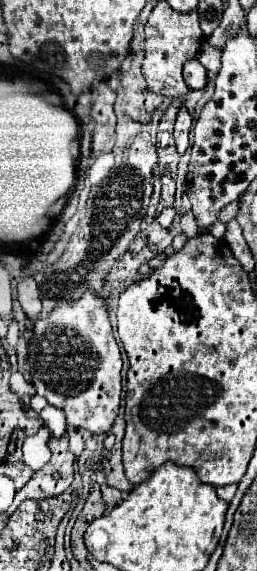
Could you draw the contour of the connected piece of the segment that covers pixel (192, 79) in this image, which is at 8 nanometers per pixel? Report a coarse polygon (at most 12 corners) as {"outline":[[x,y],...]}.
{"outline":[[198,60],[184,66],[184,80],[192,90],[204,90],[208,72]]}

